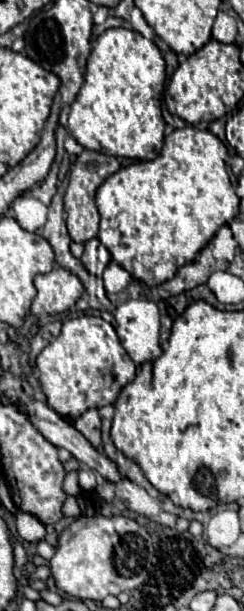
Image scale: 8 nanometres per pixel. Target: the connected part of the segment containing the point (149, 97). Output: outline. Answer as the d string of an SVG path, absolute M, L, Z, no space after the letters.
M109 28L105 30L93 44L91 56L87 60L87 76L85 82L71 104L69 112L69 132L71 136L85 146L87 150L111 154L111 156L123 156L133 160L153 160L159 156L163 148L163 130L165 120L161 116L161 96L165 90L165 60L159 52L159 48L143 38L135 30L127 28Z

